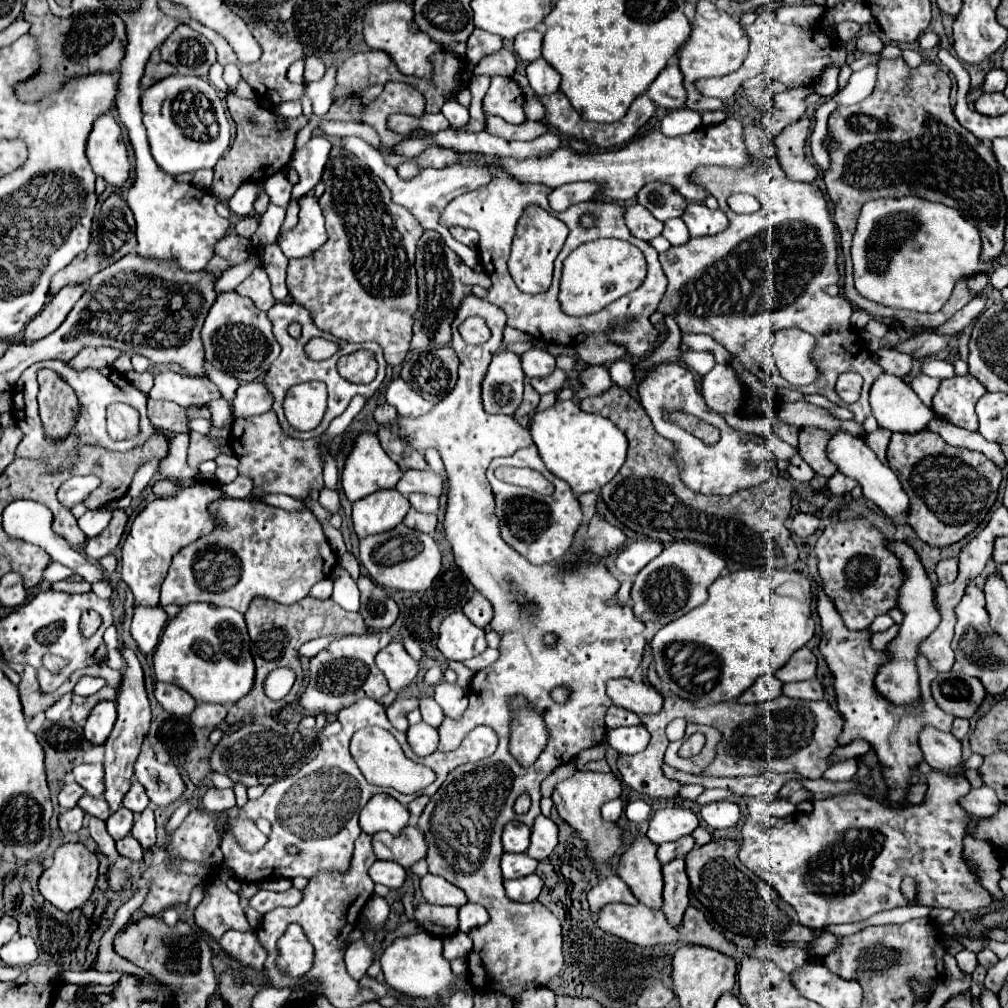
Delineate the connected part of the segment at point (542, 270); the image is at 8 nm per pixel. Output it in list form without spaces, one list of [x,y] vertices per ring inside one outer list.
[[[536,206],[526,208],[524,218],[518,220],[518,228],[516,228],[514,244],[512,244],[512,256],[508,262],[510,274],[522,292],[538,294],[538,292],[544,292],[550,288],[554,260],[556,260],[558,252],[562,250],[566,236],[568,236],[568,228],[564,226],[562,220],[558,220],[556,216],[544,212],[542,208],[536,208]]]

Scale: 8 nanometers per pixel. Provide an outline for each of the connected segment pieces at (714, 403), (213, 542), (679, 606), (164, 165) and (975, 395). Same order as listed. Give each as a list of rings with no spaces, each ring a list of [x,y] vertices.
[[[716,364],[700,378],[700,392],[706,404],[720,414],[736,414],[744,402],[744,386],[726,364]]]
[[[228,496],[214,500],[208,510],[220,520],[220,526],[176,552],[160,588],[160,604],[184,606],[200,600],[230,606],[242,614],[256,596],[294,604],[308,594],[312,584],[328,578],[336,566],[336,554],[308,510],[288,512],[254,498],[236,500]]]
[[[672,542],[656,556],[656,560],[652,560],[652,564],[648,564],[648,568],[636,574],[632,586],[632,610],[636,618],[642,622],[652,620],[662,626],[680,618],[706,602],[706,590],[718,578],[722,568],[724,560],[706,546],[698,542]]]
[[[172,74],[152,84],[142,94],[144,126],[156,164],[170,176],[214,168],[230,144],[230,122],[226,104],[214,86],[196,76]]]
[[[956,376],[950,380],[942,380],[940,390],[934,396],[934,408],[948,422],[974,432],[978,430],[974,404],[984,392],[984,386],[972,376]]]

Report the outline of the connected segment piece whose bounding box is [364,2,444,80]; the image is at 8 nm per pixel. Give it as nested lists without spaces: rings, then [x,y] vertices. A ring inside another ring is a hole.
[[[384,2],[384,4],[376,4],[376,8],[370,8],[368,16],[364,16],[364,40],[372,50],[386,52],[402,74],[424,80],[432,80],[434,64],[430,56],[444,50],[440,44],[436,44],[428,34],[424,34],[416,26],[414,10],[406,2]]]

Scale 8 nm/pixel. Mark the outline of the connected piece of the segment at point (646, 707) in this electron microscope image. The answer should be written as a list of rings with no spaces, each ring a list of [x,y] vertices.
[[[616,678],[608,682],[608,696],[612,702],[624,710],[638,716],[656,714],[662,708],[662,694],[658,694],[650,684],[634,682],[630,678]]]

